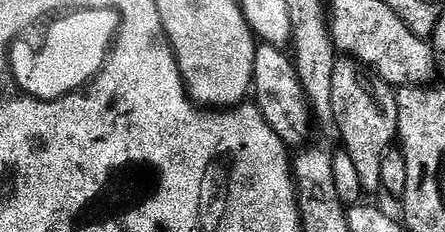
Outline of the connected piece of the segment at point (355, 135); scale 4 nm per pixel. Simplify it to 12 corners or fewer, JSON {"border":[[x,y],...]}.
{"border":[[337,58],[330,112],[365,192],[397,142],[397,92]]}

